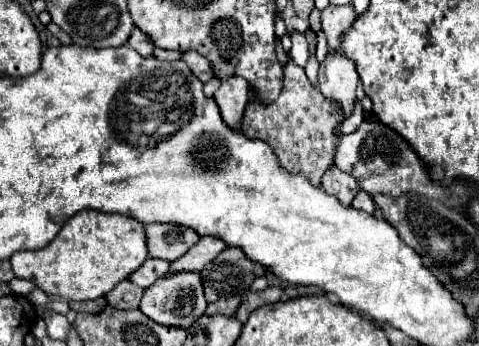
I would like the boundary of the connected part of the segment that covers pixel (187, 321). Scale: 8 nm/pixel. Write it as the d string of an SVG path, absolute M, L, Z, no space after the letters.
M178 273L172 277L162 277L152 287L146 289L146 295L140 301L140 311L148 315L152 321L168 327L182 327L182 329L188 329L198 317L202 317L206 307L208 303L198 273Z

